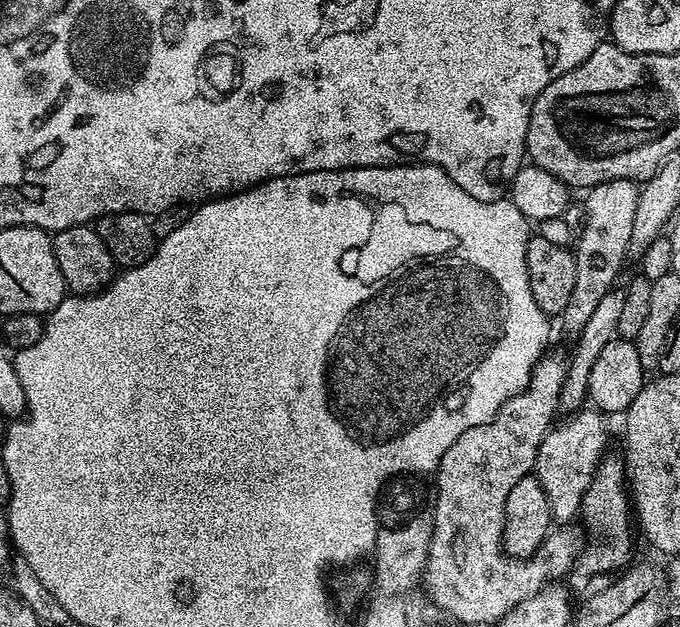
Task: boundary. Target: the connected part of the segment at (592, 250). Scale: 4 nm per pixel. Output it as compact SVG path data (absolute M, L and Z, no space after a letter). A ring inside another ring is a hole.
M611 180L595 184L587 189L582 203L586 210L586 224L578 232L574 244L576 273L574 274L574 294L570 294L570 302L566 302L566 310L562 314L564 328L572 334L578 334L590 320L590 314L598 310L598 302L606 298L606 294L617 283L620 267L624 264L628 252L632 248L634 234L634 214L638 210L640 188L634 180Z

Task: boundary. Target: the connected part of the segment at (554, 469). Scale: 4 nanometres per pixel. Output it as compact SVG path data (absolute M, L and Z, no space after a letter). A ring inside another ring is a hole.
M584 406L573 411L569 420L555 425L544 435L538 446L534 475L546 490L553 521L568 522L581 511L584 495L596 473L596 467L604 459L608 448L608 420L605 413ZM560 424L560 425L559 425ZM608 448L608 449L607 449ZM560 520L560 521L559 521Z

